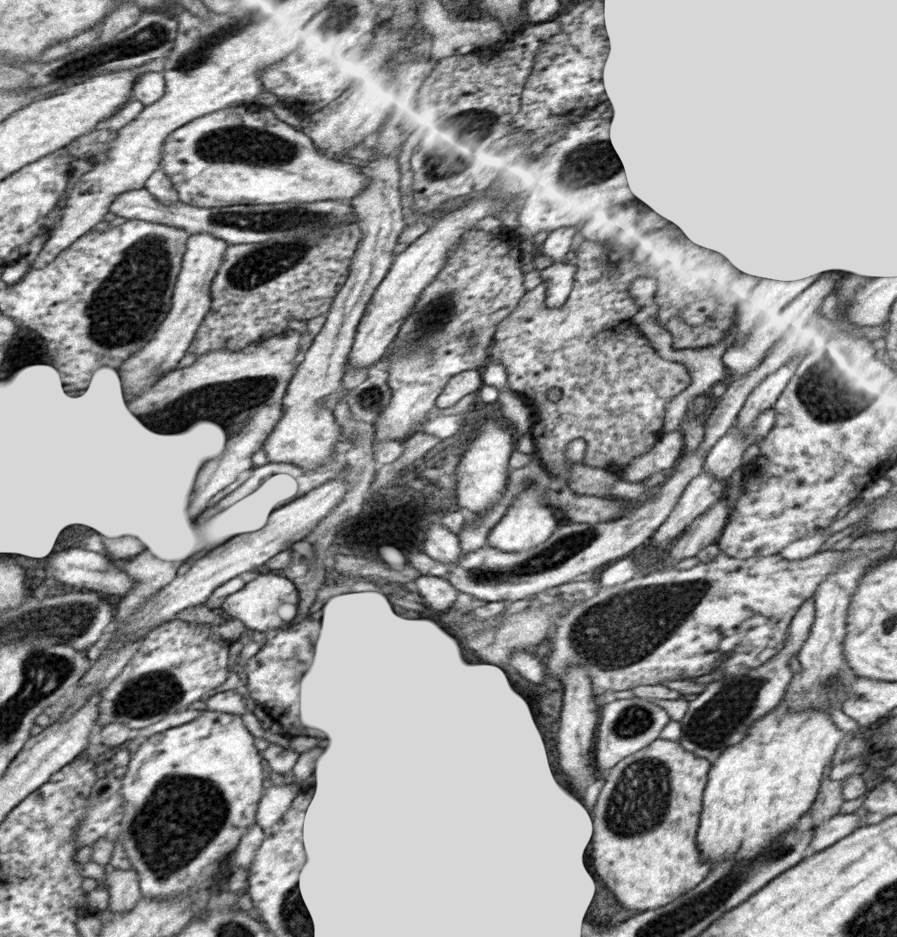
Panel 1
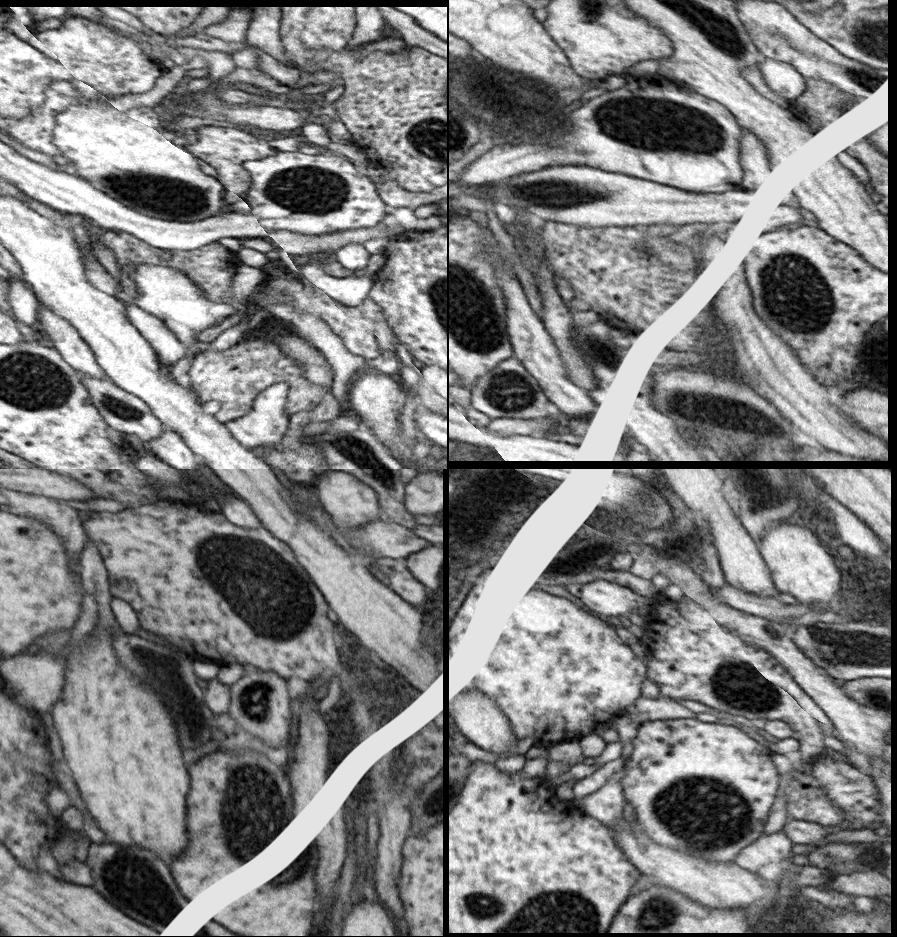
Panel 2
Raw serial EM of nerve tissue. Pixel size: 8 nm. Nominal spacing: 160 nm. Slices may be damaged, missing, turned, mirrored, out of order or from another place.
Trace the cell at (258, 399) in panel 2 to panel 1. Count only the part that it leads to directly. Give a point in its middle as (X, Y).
(665, 455)

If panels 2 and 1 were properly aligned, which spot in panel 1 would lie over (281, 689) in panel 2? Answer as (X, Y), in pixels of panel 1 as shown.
(607, 704)

